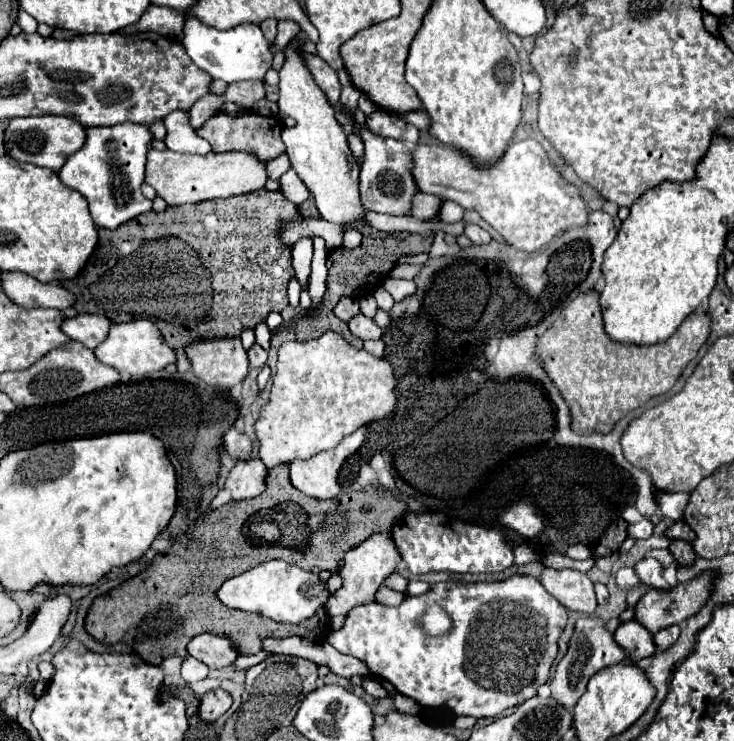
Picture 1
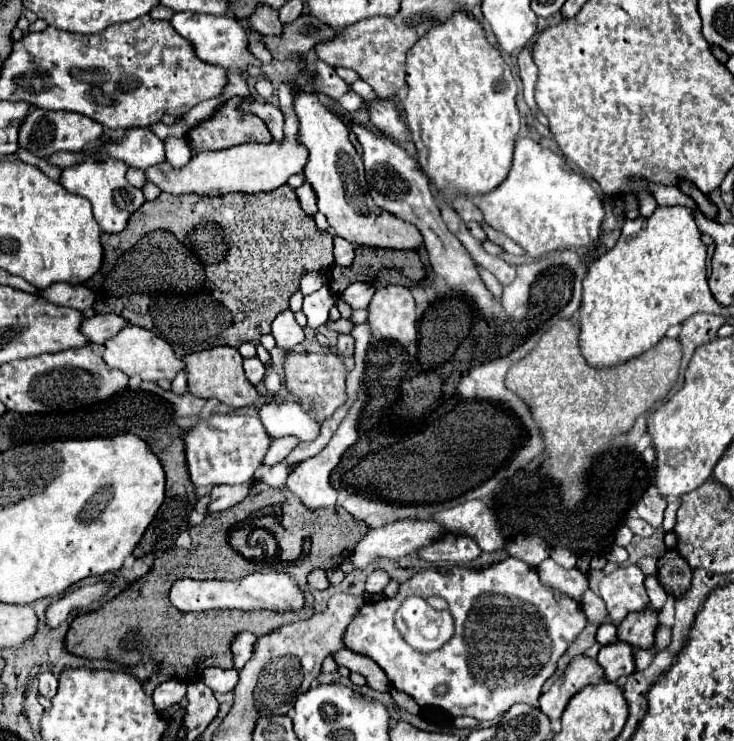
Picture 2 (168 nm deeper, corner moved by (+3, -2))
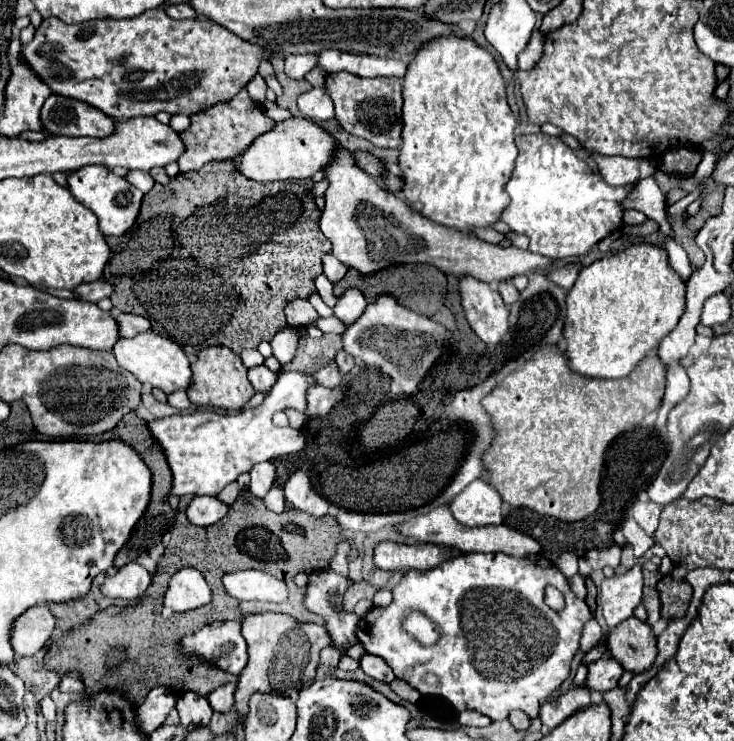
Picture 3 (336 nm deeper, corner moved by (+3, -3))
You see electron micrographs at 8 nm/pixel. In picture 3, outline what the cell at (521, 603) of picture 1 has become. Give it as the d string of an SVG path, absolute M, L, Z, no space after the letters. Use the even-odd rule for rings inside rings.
M459 554L457 558L453 560L445 560L441 564L437 564L435 568L429 568L429 570L407 570L401 578L401 582L393 588L393 602L387 606L387 608L373 608L359 624L357 628L357 640L361 642L361 646L365 648L365 652L369 654L375 654L379 658L383 658L391 670L395 672L397 678L403 678L409 686L413 686L417 692L421 692L423 696L441 696L445 700L449 700L453 704L453 708L457 712L463 712L463 710L475 710L475 712L481 712L485 716L489 716L491 720L503 720L509 716L511 710L523 710L527 712L531 718L537 718L539 716L539 706L545 702L545 698L555 692L561 682L569 676L569 666L571 666L571 660L573 656L577 654L579 650L579 640L581 640L581 628L583 628L583 622L587 622L591 618L591 610L589 606L579 600L569 584L567 584L567 578L543 556L533 556L533 558L513 558L513 556L507 556L507 554ZM545 586L555 586L557 590L563 592L565 596L565 610L563 612L553 612L545 602L543 602L543 592L545 592ZM405 610L419 610L423 612L425 616L433 618L433 622L439 624L443 636L437 644L433 646L419 646L411 636L405 634L405 630L401 628L401 618L405 614Z

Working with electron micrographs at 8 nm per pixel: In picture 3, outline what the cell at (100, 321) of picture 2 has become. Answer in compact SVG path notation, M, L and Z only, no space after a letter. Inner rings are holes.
M115 314L115 320L117 320L117 326L119 326L119 334L123 338L133 338L135 334L151 328L147 318L135 316L135 314Z

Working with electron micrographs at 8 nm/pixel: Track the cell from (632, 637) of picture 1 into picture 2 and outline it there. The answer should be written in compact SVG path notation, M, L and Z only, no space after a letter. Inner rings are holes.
M615 641L611 645L601 647L597 655L597 663L601 665L607 681L619 681L621 677L627 677L633 673L635 661L633 661L633 649L625 645L623 641Z

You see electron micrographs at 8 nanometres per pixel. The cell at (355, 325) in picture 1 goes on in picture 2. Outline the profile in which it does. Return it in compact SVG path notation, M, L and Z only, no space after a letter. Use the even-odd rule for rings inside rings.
M339 335L337 353L343 355L343 357L353 357L353 339L351 339L351 335Z

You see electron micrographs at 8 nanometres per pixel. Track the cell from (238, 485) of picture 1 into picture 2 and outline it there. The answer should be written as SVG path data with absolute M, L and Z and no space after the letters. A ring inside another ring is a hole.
M243 483L243 485L217 485L211 491L211 501L207 505L207 513L217 513L217 511L225 511L231 509L233 505L241 503L245 499L245 495L249 493L253 483Z

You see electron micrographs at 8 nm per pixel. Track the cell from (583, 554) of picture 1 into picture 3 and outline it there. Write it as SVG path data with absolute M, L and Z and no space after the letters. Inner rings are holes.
M563 552L563 554L557 558L555 566L563 572L563 576L571 578L571 576L577 574L577 556L575 556L573 552Z

